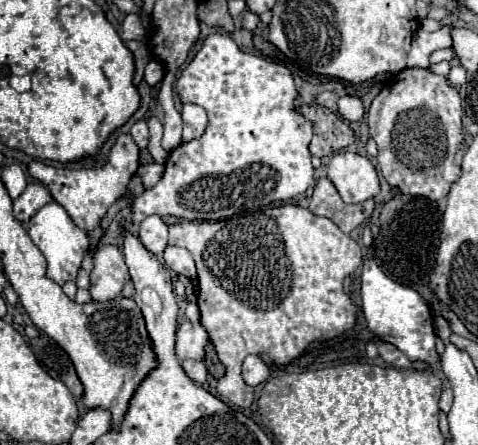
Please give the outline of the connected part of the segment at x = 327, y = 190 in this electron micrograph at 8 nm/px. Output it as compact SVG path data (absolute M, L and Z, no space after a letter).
M322 177L322 179L318 179L318 183L314 187L314 193L310 199L310 211L314 215L332 219L344 233L352 233L358 225L362 225L372 215L374 201L368 199L358 205L346 205L340 199L334 183L330 179Z

